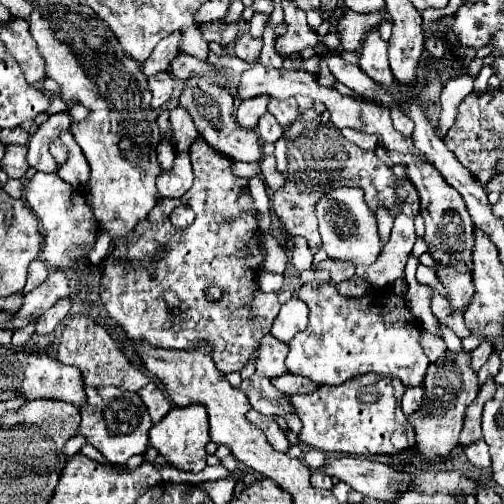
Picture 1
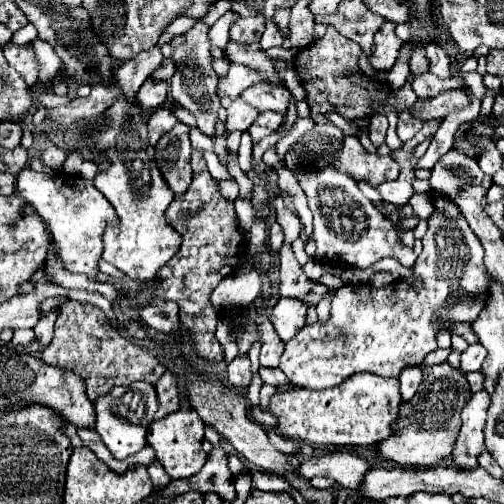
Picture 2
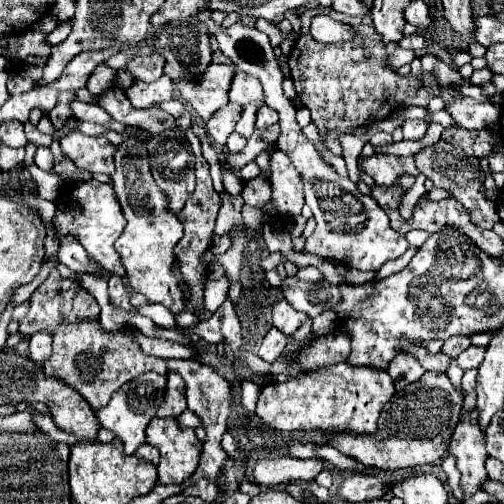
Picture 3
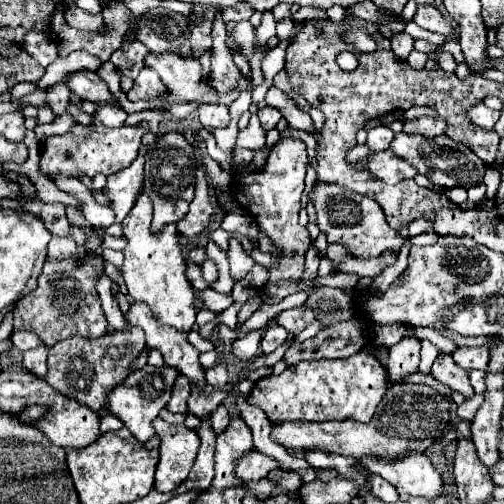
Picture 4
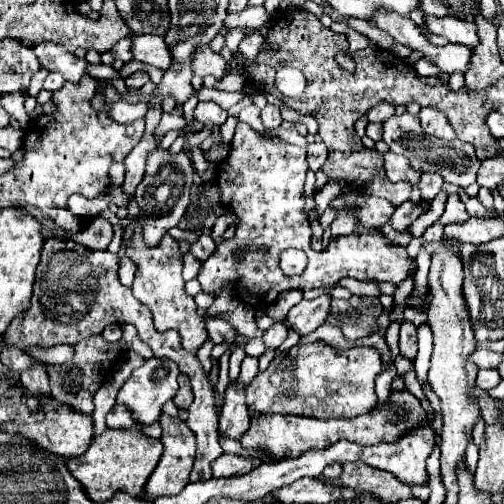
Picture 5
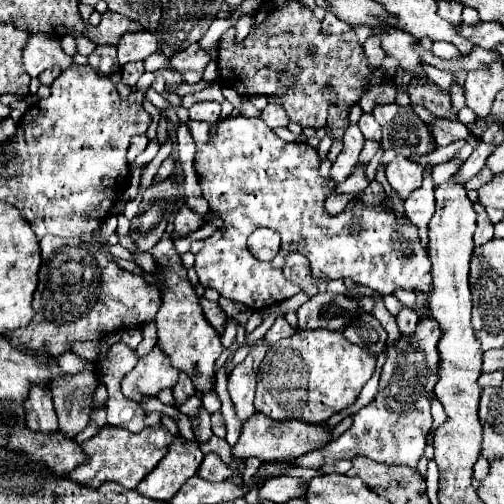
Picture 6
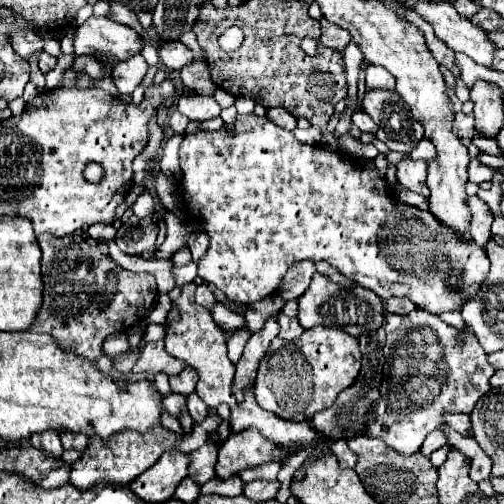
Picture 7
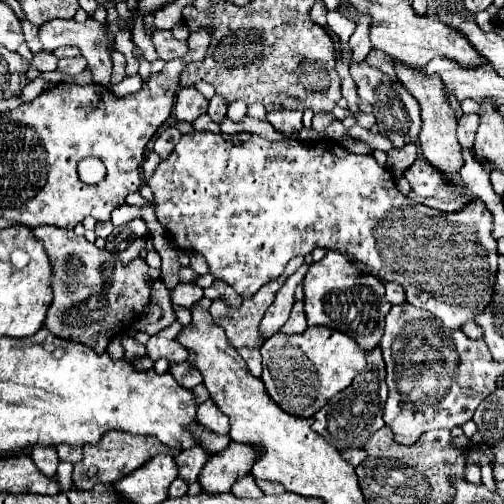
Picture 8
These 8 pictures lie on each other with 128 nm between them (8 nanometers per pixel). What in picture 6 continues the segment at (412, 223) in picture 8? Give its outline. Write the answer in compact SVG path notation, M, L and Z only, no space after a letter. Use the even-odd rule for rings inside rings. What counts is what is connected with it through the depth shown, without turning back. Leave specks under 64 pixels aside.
M236 116L218 122L216 136L208 144L204 144L196 154L196 172L204 198L208 200L210 210L220 214L224 222L224 234L218 240L218 244L214 244L214 248L202 248L202 252L196 254L196 274L200 284L204 288L214 288L222 298L246 304L248 308L262 310L282 300L288 300L300 292L300 286L288 282L282 276L286 256L290 252L300 252L309 260L312 282L316 286L324 280L350 278L380 294L392 294L396 288L422 290L430 294L430 260L428 252L420 246L418 228L408 218L398 218L394 212L386 212L380 206L366 208L362 202L356 202L354 210L350 212L342 212L340 216L328 216L324 208L324 198L332 192L336 184L332 180L320 178L318 166L320 158L312 146L298 142L290 144L280 140L260 118ZM260 226L278 232L282 238L282 248L270 262L256 260L246 248L248 236Z

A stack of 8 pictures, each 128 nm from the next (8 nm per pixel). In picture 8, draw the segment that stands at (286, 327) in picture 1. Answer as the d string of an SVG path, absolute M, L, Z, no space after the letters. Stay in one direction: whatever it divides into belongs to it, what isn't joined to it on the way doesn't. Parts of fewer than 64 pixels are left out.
M328 252L324 260L314 262L306 274L306 300L304 300L304 312L308 326L328 326L332 330L344 332L352 336L360 348L372 350L382 334L384 334L384 318L388 310L392 308L384 298L384 284L370 276L356 272L354 264L348 262L348 258L340 252Z

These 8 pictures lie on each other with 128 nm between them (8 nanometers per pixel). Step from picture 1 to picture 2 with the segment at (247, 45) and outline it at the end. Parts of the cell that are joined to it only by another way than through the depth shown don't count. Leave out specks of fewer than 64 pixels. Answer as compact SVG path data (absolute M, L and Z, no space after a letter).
M264 16L240 18L230 28L230 40L240 40L240 44L252 44L252 40L260 42L264 28L266 28L266 18Z

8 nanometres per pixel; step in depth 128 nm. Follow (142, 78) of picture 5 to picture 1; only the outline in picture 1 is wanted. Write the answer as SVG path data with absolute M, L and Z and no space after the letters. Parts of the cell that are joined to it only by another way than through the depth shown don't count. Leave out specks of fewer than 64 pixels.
M168 72L150 76L148 84L150 84L150 90L152 90L152 108L162 108L170 100L170 96L174 92L172 76Z

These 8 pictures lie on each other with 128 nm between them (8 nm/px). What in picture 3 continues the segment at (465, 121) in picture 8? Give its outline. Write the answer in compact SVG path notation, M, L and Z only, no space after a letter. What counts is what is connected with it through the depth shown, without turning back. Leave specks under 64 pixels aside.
M412 119L406 120L402 124L402 132L404 132L404 140L420 140L428 129L428 125L424 120Z

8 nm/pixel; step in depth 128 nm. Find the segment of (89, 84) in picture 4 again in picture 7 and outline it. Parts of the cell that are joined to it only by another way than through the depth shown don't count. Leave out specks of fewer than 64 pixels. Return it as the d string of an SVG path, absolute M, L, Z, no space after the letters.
M16 28L16 32L12 32L12 48L16 50L18 56L28 60L34 52L44 52L44 40L32 30L26 32Z

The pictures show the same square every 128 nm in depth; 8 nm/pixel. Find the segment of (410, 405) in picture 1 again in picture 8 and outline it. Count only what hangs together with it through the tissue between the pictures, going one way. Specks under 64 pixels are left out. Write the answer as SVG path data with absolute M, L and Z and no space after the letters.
M388 282L388 284L386 284L386 300L388 300L392 306L406 302L406 296L404 296L404 290L400 288L400 284L394 284L394 282Z

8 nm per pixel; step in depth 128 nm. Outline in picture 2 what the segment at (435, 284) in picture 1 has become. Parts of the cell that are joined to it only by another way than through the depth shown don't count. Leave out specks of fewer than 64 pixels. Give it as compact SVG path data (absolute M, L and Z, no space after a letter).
M292 150L286 154L286 164L300 182L304 194L308 196L308 206L314 212L316 258L328 258L354 268L368 268L386 256L400 260L408 268L416 264L416 254L398 240L392 222L360 192L358 184L350 176L334 166L328 166L326 170L298 168L298 156Z

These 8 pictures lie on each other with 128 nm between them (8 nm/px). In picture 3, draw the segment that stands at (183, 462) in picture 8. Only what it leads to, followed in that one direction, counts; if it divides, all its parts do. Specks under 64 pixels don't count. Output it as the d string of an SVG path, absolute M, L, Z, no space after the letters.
M276 458L276 460L258 460L252 478L262 488L276 488L286 482L310 482L314 480L326 464L318 458L298 460L298 458Z

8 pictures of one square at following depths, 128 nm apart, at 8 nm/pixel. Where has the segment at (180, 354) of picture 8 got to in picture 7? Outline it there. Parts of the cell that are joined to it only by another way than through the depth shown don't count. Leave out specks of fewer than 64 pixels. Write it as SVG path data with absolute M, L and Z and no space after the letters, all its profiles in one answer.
M164 340L158 342L150 342L144 346L138 362L134 364L132 372L144 372L144 374L166 374L166 376L176 376L182 368L186 368L184 362L172 358L166 350L164 350Z

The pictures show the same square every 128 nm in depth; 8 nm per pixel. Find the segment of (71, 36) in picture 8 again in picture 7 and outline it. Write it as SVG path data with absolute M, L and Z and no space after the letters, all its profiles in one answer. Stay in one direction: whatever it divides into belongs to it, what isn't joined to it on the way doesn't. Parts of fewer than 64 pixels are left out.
M90 16L82 26L78 26L74 38L74 52L96 56L106 66L106 76L110 76L116 64L140 54L142 46L144 36L136 30L110 18L96 16Z

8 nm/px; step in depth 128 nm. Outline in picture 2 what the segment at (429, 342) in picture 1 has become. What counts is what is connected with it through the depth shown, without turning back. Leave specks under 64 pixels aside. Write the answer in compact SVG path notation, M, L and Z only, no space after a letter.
M434 350L434 352L430 352L430 354L428 354L426 358L424 358L422 366L434 366L434 364L440 364L440 362L446 362L448 354L450 354L450 350Z

